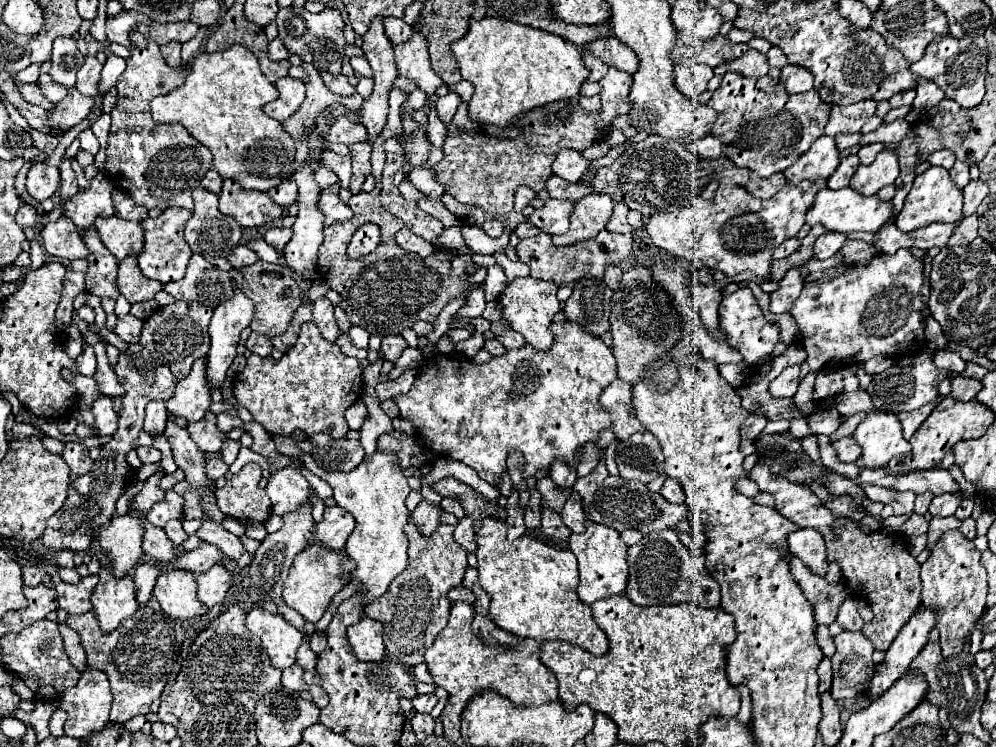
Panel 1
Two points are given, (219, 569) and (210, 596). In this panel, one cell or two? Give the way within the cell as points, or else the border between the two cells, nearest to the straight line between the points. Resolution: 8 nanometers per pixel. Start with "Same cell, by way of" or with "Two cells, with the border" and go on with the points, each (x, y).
Same cell, by way of (213, 583)

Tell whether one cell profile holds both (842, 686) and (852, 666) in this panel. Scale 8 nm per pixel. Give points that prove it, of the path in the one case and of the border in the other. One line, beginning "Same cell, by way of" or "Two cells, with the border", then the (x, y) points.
Same cell, by way of (850, 675)

